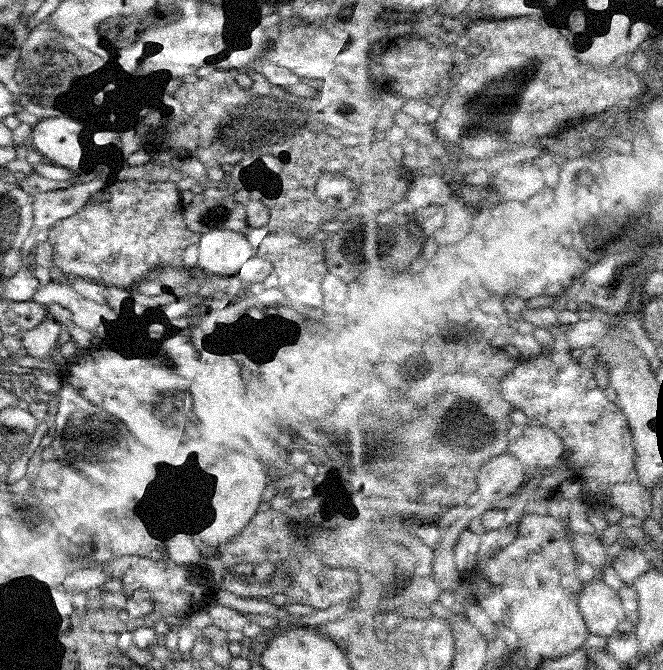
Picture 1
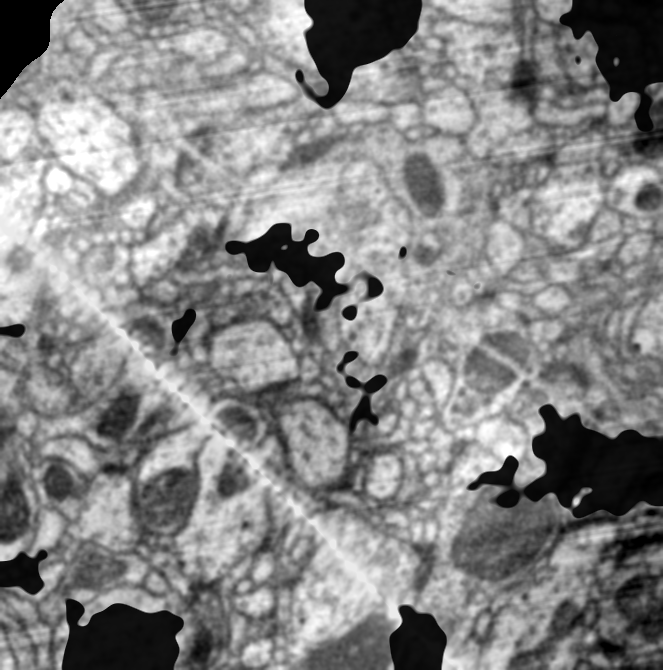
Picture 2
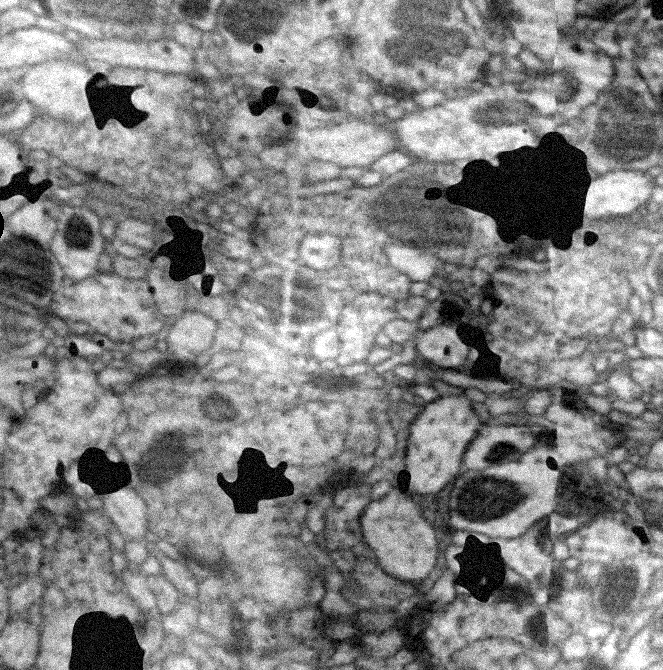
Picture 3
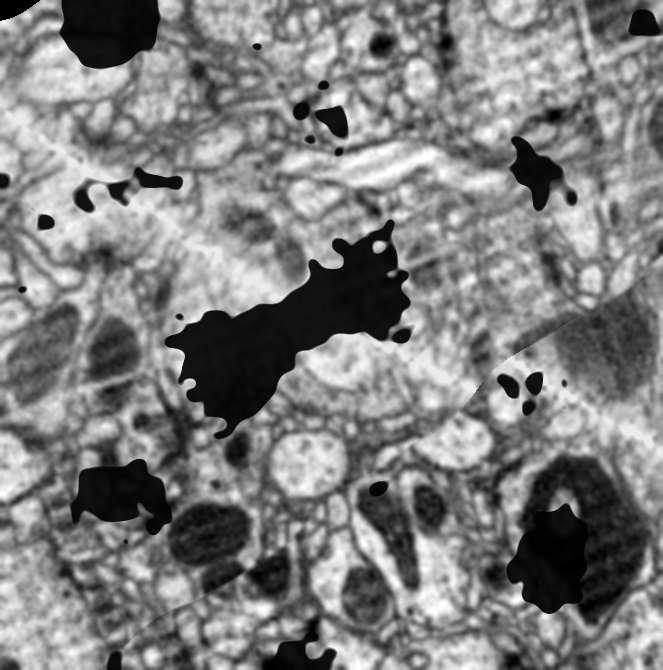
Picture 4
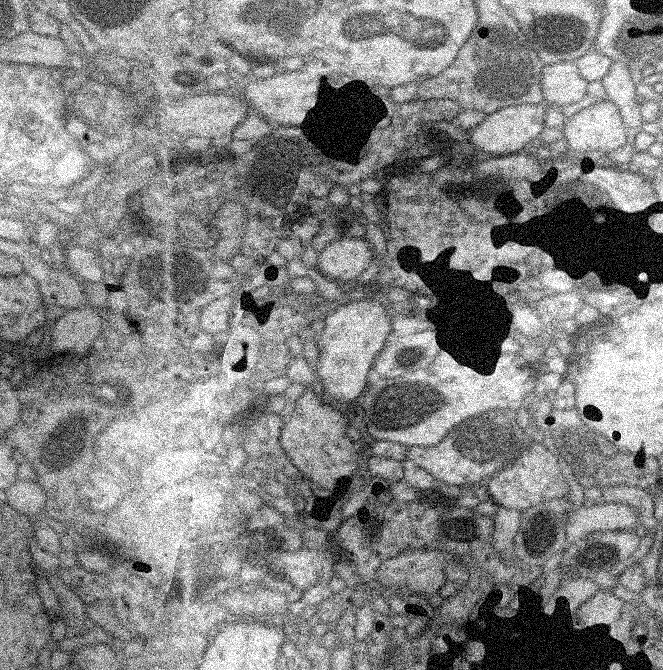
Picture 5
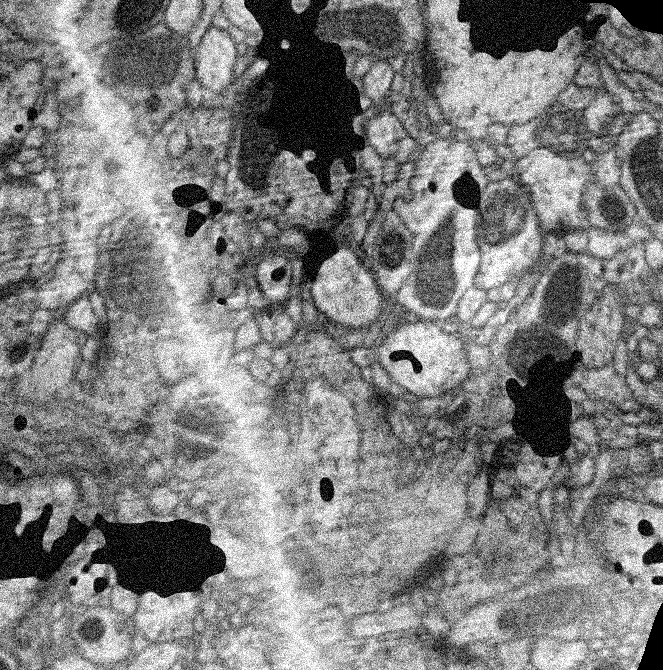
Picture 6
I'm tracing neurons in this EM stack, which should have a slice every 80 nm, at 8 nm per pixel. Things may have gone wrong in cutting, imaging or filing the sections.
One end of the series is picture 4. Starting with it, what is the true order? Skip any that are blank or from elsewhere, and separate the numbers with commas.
4, 6, 2, 5, 3, 1

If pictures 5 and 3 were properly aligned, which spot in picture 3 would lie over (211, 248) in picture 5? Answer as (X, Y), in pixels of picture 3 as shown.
(332, 274)

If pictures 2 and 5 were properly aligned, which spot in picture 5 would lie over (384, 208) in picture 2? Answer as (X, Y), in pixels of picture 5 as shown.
(111, 456)

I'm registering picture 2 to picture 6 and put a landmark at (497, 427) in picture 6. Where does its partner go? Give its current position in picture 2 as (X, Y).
(203, 279)

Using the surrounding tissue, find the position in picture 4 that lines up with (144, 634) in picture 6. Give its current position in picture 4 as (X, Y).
(339, 74)

